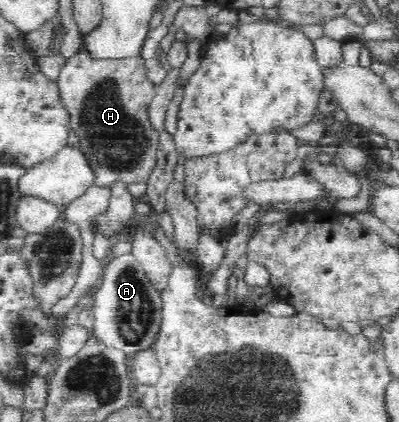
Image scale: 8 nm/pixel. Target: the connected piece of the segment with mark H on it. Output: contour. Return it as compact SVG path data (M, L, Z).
M83 44L77 54L62 62L58 76L58 88L63 105L70 113L70 124L79 139L79 151L88 161L94 175L94 185L110 187L113 183L125 184L147 181L149 172L156 162L159 145L159 130L150 122L148 114L151 100L156 96L157 86L153 85L143 69L143 59L91 59Z

